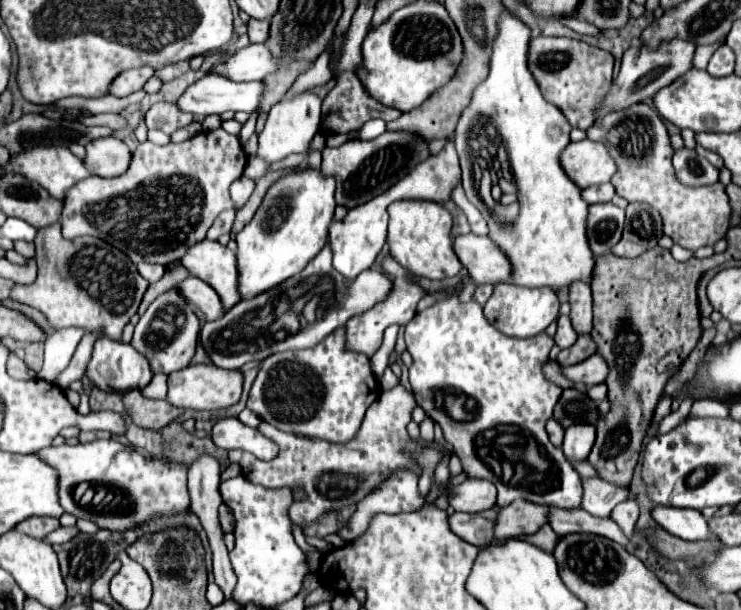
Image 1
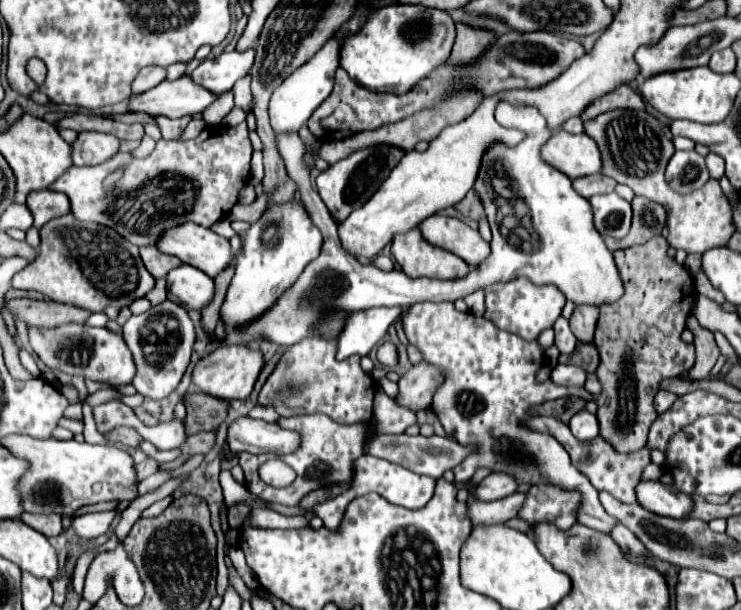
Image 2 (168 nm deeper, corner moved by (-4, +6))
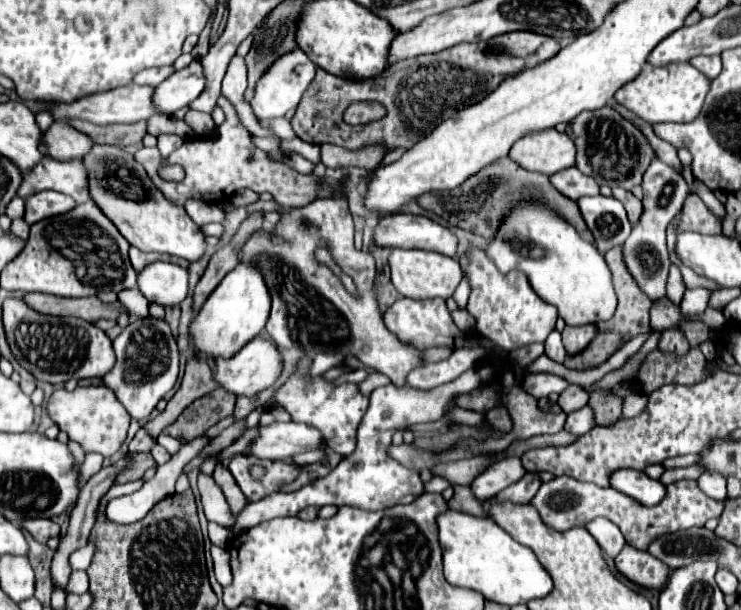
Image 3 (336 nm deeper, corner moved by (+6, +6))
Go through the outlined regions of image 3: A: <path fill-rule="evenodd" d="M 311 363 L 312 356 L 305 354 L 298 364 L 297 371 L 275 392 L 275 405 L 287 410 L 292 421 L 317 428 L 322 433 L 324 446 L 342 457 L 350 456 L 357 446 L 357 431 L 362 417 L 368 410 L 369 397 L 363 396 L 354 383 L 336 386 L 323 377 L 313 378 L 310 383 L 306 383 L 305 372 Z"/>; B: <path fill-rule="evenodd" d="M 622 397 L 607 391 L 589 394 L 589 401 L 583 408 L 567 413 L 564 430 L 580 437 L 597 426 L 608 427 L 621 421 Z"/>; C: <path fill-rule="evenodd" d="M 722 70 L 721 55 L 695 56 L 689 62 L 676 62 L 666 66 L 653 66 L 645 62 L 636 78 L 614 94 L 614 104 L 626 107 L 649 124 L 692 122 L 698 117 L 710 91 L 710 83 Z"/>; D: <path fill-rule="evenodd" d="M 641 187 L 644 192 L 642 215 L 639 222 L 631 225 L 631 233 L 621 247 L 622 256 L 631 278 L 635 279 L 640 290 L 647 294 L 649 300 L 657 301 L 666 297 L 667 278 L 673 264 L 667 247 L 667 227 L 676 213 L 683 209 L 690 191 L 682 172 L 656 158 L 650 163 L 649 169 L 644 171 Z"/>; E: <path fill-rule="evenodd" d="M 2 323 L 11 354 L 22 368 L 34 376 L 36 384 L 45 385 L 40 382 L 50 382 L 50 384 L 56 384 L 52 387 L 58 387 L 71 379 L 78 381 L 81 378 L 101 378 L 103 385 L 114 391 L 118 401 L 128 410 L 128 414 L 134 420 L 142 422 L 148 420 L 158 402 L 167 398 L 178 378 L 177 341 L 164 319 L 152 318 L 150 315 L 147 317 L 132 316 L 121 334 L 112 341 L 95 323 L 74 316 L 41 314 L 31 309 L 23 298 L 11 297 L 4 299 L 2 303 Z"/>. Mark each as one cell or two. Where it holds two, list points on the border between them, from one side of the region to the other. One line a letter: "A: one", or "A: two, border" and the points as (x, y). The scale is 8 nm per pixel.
A: one
B: two, border (586, 403), (594, 412), (595, 424)
C: two, border (688, 63), (698, 69), (710, 81)
D: one
E: two, border (113, 341), (112, 348), (115, 362), (101, 378)

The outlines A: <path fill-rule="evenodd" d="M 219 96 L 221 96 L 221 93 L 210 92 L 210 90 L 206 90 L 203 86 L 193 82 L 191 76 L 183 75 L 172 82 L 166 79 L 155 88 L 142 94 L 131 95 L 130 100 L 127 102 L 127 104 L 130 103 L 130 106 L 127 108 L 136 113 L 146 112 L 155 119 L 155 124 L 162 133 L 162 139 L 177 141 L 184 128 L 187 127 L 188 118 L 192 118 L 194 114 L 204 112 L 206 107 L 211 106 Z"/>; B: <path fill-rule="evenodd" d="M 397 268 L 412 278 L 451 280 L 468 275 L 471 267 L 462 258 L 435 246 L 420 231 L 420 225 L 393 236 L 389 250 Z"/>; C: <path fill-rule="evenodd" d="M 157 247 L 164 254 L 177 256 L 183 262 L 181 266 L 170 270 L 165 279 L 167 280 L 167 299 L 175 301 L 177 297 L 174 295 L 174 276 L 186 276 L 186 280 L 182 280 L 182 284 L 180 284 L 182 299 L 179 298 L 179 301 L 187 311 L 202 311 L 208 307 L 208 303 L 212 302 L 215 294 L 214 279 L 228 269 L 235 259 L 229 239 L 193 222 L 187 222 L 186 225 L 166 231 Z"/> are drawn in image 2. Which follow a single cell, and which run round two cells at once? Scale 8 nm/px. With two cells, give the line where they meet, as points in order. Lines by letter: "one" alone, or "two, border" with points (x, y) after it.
A: two, border (153, 117), (163, 115), (170, 118), (187, 119)
B: one
C: two, border (183, 263), (193, 265), (213, 279)

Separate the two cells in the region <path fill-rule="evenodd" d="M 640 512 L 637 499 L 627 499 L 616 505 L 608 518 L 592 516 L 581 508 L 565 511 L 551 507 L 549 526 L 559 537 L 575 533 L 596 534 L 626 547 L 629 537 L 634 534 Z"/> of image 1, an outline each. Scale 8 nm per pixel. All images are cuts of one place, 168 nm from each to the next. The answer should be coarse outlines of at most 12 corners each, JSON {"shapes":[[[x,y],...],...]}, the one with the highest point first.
{"shapes":[[[627,499],[611,512],[625,535],[633,536],[640,515],[636,500]],[[551,507],[549,526],[559,537],[575,533],[629,544],[612,517],[581,508]]]}

